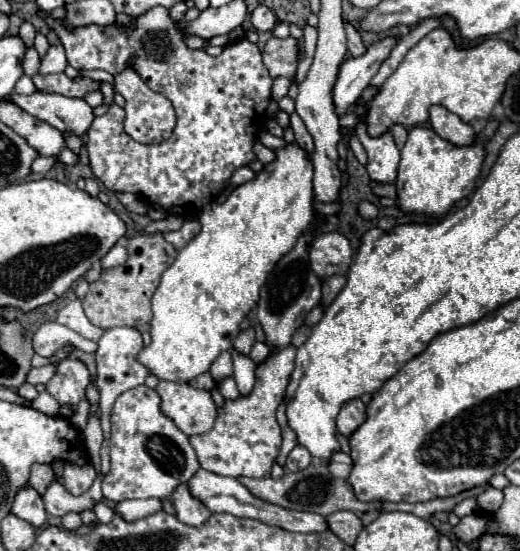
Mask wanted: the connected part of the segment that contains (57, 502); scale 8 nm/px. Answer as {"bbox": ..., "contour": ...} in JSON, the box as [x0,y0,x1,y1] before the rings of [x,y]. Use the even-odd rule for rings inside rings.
{"bbox":[43,472,103,517],"contour":[[[99,472],[91,491],[87,491],[87,493],[83,493],[79,497],[71,495],[69,491],[65,491],[63,485],[53,481],[53,485],[43,495],[43,505],[45,505],[47,513],[51,513],[55,517],[63,517],[67,513],[83,513],[87,509],[93,509],[97,503],[103,501],[101,488],[103,478],[103,474]]]}

